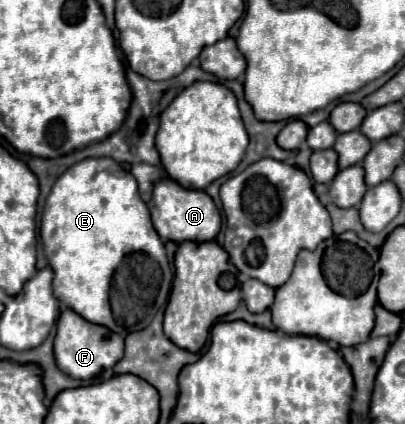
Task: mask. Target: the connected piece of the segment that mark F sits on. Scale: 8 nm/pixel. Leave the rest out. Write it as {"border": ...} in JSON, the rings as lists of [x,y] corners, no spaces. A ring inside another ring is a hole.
{"border":[[[64,310],[58,318],[56,338],[54,338],[54,358],[58,368],[78,380],[92,380],[100,372],[112,368],[124,356],[124,338],[112,334],[104,326],[96,326],[80,318],[74,310]]]}

